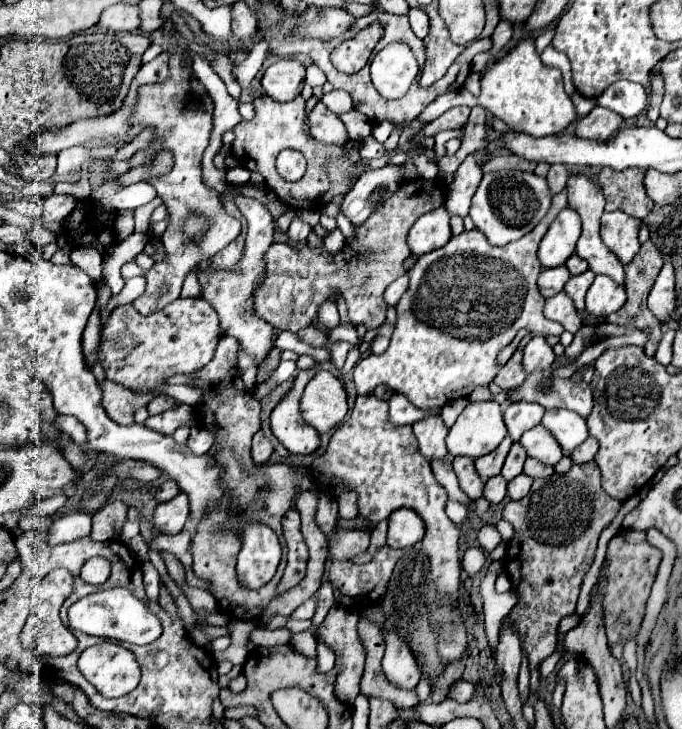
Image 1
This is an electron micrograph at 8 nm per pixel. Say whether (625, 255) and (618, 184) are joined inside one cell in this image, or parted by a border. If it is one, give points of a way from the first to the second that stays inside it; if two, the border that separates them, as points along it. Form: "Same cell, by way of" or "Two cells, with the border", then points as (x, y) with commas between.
Two cells, with the border (605, 212), (613, 213), (614, 211), (623, 211), (624, 213), (626, 213), (626, 215), (631, 215), (632, 217), (636, 217), (636, 219), (643, 220)

